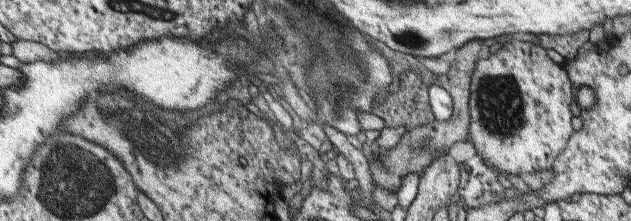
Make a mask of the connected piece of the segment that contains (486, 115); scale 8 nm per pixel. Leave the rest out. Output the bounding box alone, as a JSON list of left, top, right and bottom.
[470,39,574,174]

